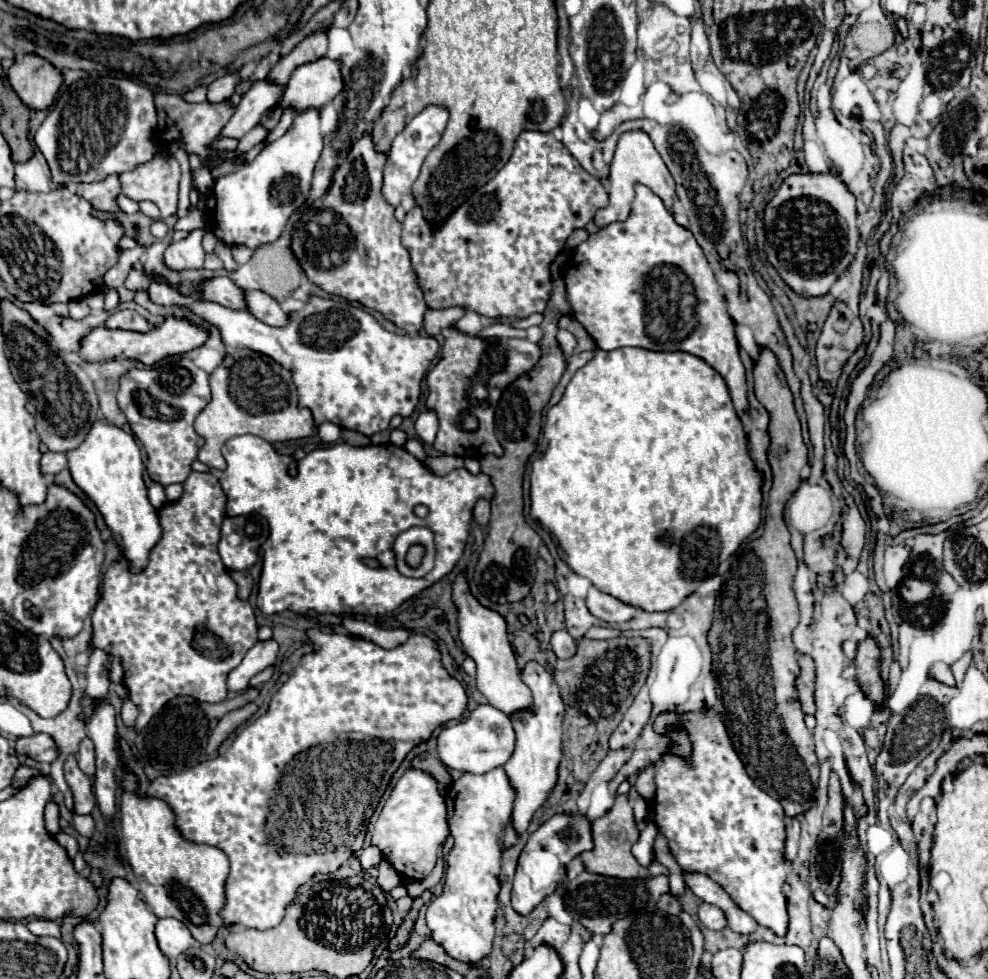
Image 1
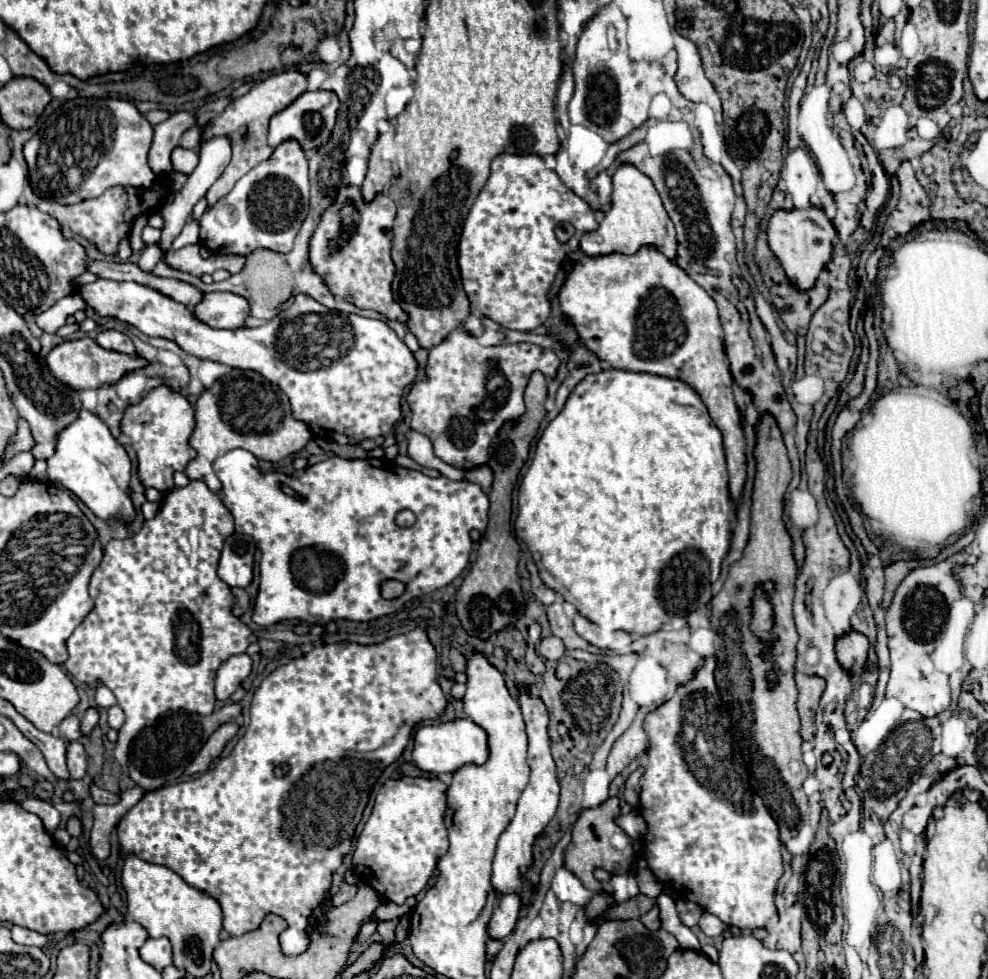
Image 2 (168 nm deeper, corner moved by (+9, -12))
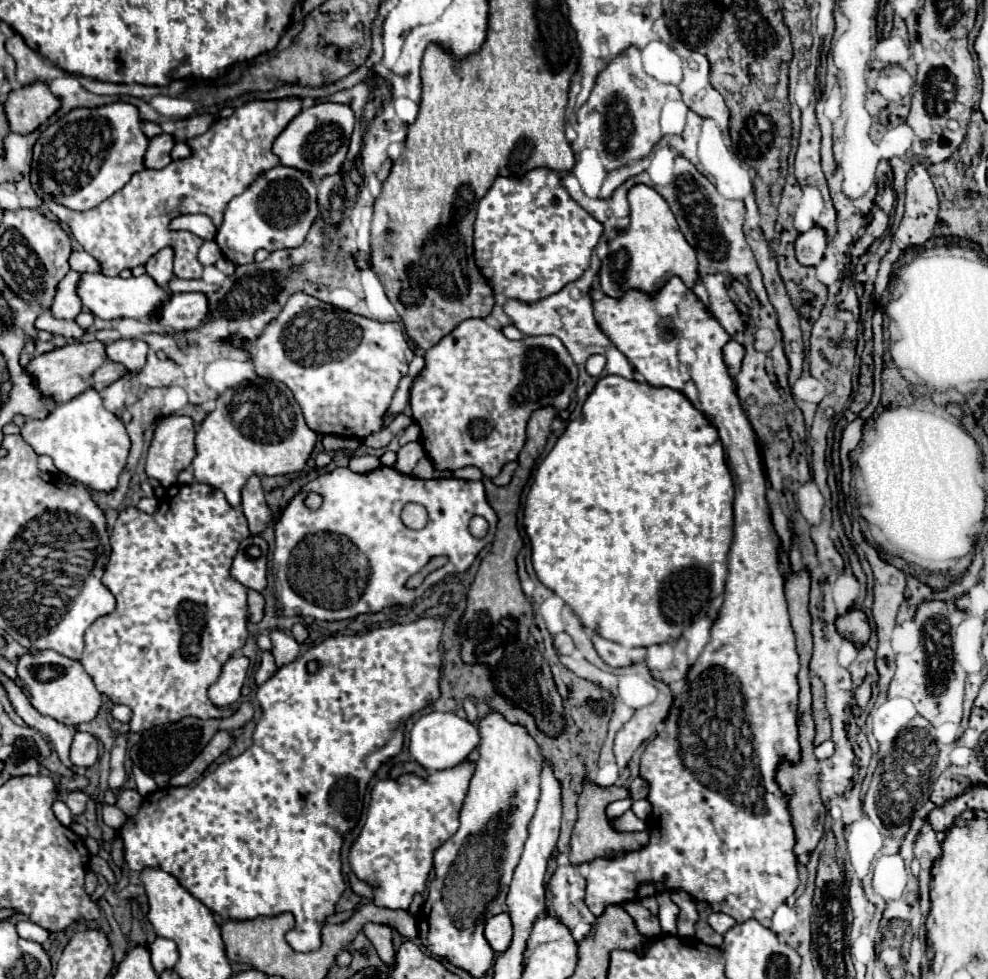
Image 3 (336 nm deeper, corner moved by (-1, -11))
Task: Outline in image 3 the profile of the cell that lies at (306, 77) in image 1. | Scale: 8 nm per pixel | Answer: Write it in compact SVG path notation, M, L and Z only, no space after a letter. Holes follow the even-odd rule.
M316 103L306 111L300 111L290 125L276 137L272 151L280 165L306 171L310 179L320 181L326 175L336 175L348 153L350 135L354 131L354 113L348 105L338 103Z

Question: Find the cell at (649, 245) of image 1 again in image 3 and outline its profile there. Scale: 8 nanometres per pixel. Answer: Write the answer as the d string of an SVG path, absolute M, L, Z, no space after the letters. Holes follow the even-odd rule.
M672 277L654 297L648 297L644 293L638 291L626 291L626 295L622 299L612 299L612 297L602 297L600 301L594 301L594 315L602 327L602 331L612 339L612 343L628 357L628 361L634 365L636 373L642 375L642 379L652 385L652 387L670 387L682 395L686 395L686 399L690 399L690 403L702 411L702 415L708 419L708 423L712 427L716 427L718 437L722 441L722 449L726 455L726 465L730 469L732 481L734 481L734 489L736 489L736 499L734 499L734 541L730 547L730 557L728 557L728 579L726 579L726 591L724 591L724 603L718 611L718 617L714 619L712 627L710 627L710 641L704 645L700 657L696 659L696 663L692 665L690 673L688 673L688 691L686 697L676 697L668 719L666 719L666 729L662 729L644 749L642 761L640 761L640 777L648 781L650 785L650 795L648 801L652 803L652 815L648 821L648 831L650 831L650 843L638 851L630 851L626 855L614 857L614 859L594 859L590 861L590 869L586 875L586 905L588 909L598 917L602 915L606 905L622 905L626 901L634 901L634 899L644 899L648 897L648 889L652 889L654 893L660 891L686 891L688 895L692 895L696 901L706 901L710 903L710 907L714 911L726 913L730 917L734 917L738 923L744 923L748 919L756 919L760 921L764 927L770 927L772 915L776 911L778 905L782 905L796 889L798 889L798 871L796 871L796 855L794 855L794 845L796 845L796 835L794 835L794 827L790 823L790 811L788 811L788 797L782 793L782 789L776 783L776 771L782 759L786 759L788 763L798 763L800 761L800 743L798 743L798 681L796 681L796 673L798 673L798 653L796 653L796 643L794 643L794 633L790 627L790 617L788 617L788 609L786 609L786 597L784 597L784 579L778 567L778 549L774 543L774 535L772 535L772 521L770 521L770 507L766 501L766 475L764 475L764 467L762 467L762 455L756 443L756 433L746 417L746 413L742 411L742 405L738 401L736 389L734 389L734 381L728 375L728 369L722 361L722 347L730 341L730 335L722 329L722 325L716 321L716 317L706 311L702 307L702 303L698 301L698 297L694 295L692 289L688 289L678 277Z

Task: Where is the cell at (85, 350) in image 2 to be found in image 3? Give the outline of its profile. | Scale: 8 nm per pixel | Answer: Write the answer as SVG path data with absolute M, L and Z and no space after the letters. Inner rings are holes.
M94 341L94 343L70 343L62 349L54 349L50 353L38 355L26 365L26 373L34 379L36 389L40 391L42 397L46 399L52 397L52 401L60 405L74 399L86 389L100 391L108 387L112 381L124 375L124 367L120 363L110 361L104 351L104 345L100 341Z

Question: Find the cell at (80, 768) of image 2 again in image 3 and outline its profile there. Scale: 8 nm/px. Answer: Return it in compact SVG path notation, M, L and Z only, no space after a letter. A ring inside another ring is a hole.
M82 731L74 733L74 741L70 745L70 759L74 765L90 767L96 763L98 753L100 753L100 743L94 735Z

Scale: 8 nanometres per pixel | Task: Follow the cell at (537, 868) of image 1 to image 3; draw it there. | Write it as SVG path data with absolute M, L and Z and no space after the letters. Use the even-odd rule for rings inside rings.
M508 913L494 915L484 925L484 937L496 953L504 953L512 941L512 923Z

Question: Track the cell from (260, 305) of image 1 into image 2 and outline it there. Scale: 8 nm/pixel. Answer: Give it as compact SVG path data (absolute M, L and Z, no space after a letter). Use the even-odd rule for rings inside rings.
M210 292L204 300L194 306L194 314L214 328L244 328L248 320L248 300L232 292Z

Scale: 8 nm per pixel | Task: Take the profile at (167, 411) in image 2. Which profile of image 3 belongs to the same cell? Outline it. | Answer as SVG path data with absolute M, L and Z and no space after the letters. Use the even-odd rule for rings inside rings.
M172 415L160 419L148 449L146 473L158 479L162 487L174 485L178 473L186 469L196 457L194 435L196 431L190 417Z

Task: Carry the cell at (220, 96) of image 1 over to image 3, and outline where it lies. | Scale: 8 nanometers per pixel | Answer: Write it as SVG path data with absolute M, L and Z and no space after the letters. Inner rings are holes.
M158 135L154 139L150 139L146 155L144 155L144 167L146 169L162 169L166 167L172 159L170 159L170 151L174 147L174 139L172 135Z

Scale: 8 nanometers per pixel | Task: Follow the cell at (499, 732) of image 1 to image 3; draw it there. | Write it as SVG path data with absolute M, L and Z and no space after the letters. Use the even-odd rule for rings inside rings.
M430 711L422 715L410 729L410 755L426 769L426 771L438 771L438 769L450 769L462 763L470 751L480 743L480 735L476 725L468 723L466 719L460 719L456 713L442 713L442 711Z

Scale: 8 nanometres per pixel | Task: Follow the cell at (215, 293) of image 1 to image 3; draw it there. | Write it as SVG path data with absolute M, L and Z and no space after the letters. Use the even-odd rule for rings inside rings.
M72 251L72 255L70 255L70 267L74 271L78 271L78 273L88 273L88 271L96 273L96 271L100 271L98 261L92 255L88 255L86 251Z

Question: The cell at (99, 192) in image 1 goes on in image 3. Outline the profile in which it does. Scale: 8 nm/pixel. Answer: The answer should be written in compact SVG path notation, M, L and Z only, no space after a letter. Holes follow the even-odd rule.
M282 99L282 101L250 101L242 107L238 107L230 117L216 121L204 135L188 139L190 155L186 159L172 161L164 169L152 171L138 171L138 175L132 175L130 183L122 187L122 191L114 193L110 199L102 201L98 207L88 211L74 211L68 207L62 207L54 201L48 203L50 211L56 215L60 223L66 223L72 229L74 239L84 247L86 253L90 253L98 263L102 263L102 275L116 277L122 269L134 269L136 265L146 265L146 261L156 255L164 247L174 249L174 275L178 279L200 279L202 277L202 265L198 261L198 249L204 243L200 237L192 235L190 231L172 231L170 221L179 215L188 213L202 213L212 219L216 229L222 225L222 215L228 205L228 201L236 195L240 195L262 171L268 171L270 167L278 165L278 157L272 153L274 139L286 129L290 119L300 113L302 101L300 99Z

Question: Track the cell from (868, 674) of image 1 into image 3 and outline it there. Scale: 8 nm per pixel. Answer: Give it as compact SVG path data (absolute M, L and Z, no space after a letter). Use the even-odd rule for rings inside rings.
M848 609L844 615L838 615L836 619L836 629L840 635L850 639L852 643L866 643L870 637L870 625L868 617L860 609Z

